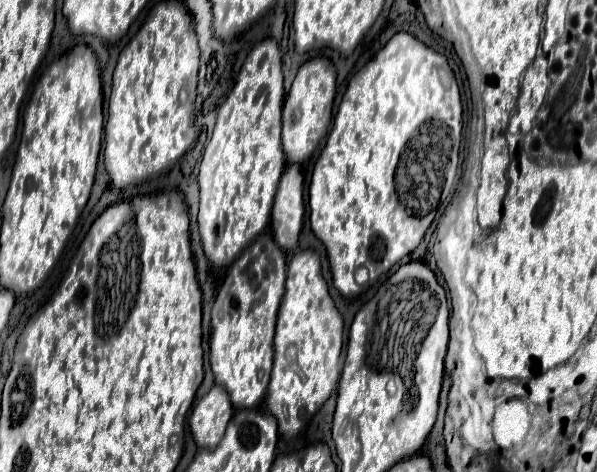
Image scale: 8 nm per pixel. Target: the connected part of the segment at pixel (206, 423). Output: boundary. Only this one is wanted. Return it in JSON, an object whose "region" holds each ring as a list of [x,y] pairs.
{"region":[[[218,384],[212,386],[212,390],[194,406],[188,418],[190,432],[196,444],[200,448],[214,450],[214,446],[218,446],[218,442],[222,440],[222,434],[232,414],[234,414],[234,408],[226,390],[222,390],[222,386]]]}

